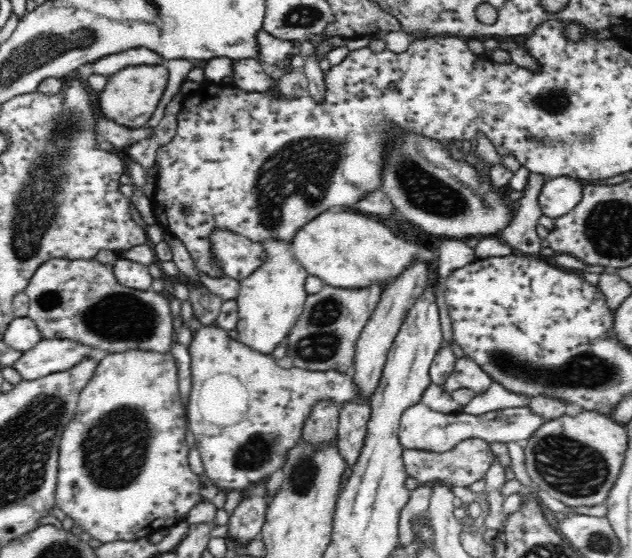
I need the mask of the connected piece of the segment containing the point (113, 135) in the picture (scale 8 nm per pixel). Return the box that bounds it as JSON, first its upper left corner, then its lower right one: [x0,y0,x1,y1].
[95,116,155,152]

